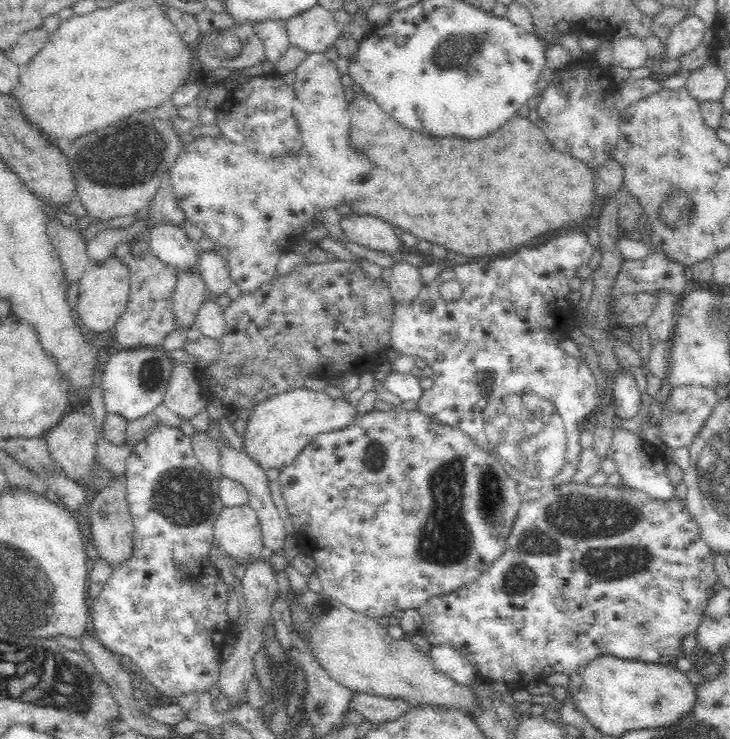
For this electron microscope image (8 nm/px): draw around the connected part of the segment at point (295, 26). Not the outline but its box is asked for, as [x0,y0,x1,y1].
[284,4,341,54]

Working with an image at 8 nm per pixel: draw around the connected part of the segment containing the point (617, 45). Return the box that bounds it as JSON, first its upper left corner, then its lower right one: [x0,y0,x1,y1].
[613,36,650,71]

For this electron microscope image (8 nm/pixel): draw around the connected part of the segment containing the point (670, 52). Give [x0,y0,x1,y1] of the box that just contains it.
[664,15,706,60]

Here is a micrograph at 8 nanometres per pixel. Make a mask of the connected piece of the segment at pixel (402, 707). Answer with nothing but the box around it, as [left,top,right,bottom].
[347,691,411,723]

